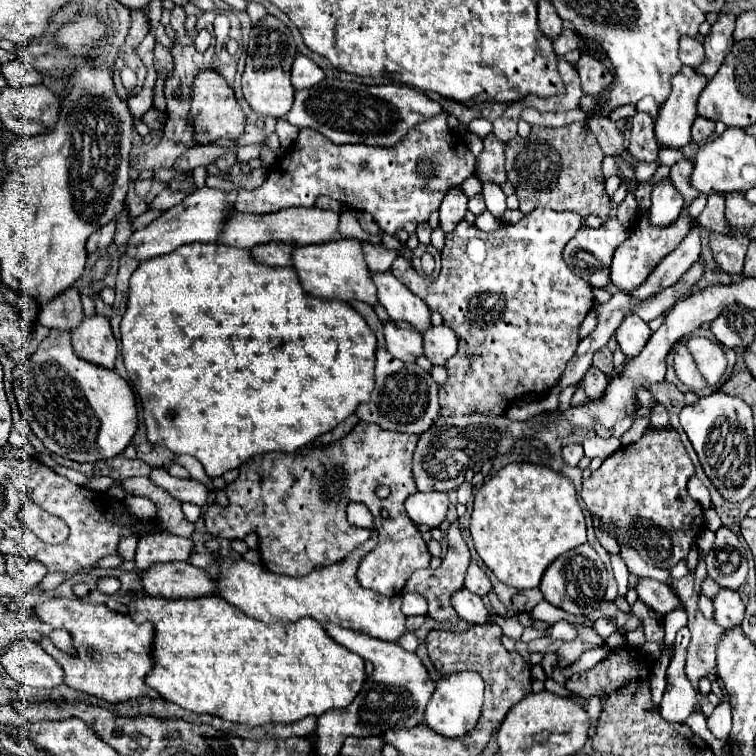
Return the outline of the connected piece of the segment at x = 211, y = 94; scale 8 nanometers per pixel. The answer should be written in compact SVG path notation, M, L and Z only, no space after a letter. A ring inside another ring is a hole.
M202 69L196 73L192 81L192 95L190 95L190 113L188 123L194 127L194 141L198 145L208 145L218 139L230 139L242 135L244 131L244 113L234 99L232 87L226 83L224 75L214 69Z

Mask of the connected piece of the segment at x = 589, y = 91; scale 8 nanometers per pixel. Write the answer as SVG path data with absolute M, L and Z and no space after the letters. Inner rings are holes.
M582 53L576 69L582 79L584 95L600 95L612 83L612 75L608 73L608 69L588 53Z

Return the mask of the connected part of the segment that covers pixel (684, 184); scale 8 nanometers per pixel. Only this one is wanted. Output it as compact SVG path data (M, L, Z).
M680 159L680 161L674 163L672 169L670 169L672 185L674 185L678 191L684 193L684 201L686 201L686 203L690 203L692 199L698 197L696 191L692 191L692 189L688 187L688 175L690 175L690 171L692 171L692 163L690 163L688 159Z

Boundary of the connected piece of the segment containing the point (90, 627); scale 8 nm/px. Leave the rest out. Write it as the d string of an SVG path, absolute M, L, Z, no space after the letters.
M54 597L44 599L42 605L34 607L34 613L52 627L62 627L72 635L74 641L74 655L68 655L56 649L48 637L40 641L40 645L58 661L64 669L64 683L72 689L90 693L98 699L120 703L136 697L152 697L158 699L160 695L144 683L144 675L152 669L152 623L136 625L128 615L110 611L106 605L88 603L80 599L68 597Z

